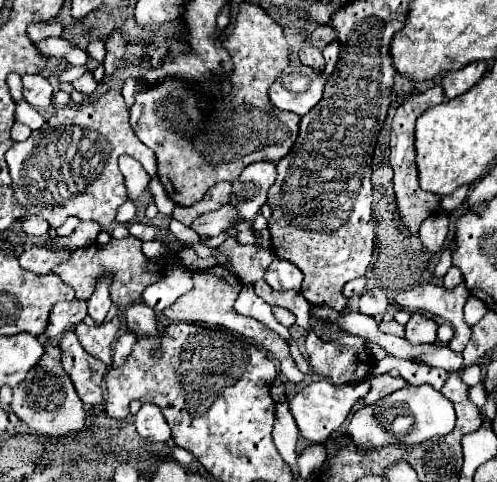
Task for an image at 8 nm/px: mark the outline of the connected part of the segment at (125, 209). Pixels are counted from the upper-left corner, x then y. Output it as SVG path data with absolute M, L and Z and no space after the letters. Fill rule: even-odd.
M128 198L126 202L118 208L116 221L123 224L131 222L136 216L136 208L134 201Z

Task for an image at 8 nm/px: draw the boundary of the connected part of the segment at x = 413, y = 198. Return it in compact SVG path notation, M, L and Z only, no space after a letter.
M440 85L428 89L426 93L414 95L412 99L408 99L406 103L402 103L394 115L392 121L392 131L390 131L390 165L394 169L394 189L396 189L396 201L398 201L398 209L400 209L400 217L404 221L404 225L408 227L408 231L412 235L418 235L420 223L438 213L440 207L440 197L426 193L420 189L418 185L418 169L416 169L416 151L414 151L414 123L418 119L420 113L424 113L428 107L434 107L438 103L444 101L444 91Z

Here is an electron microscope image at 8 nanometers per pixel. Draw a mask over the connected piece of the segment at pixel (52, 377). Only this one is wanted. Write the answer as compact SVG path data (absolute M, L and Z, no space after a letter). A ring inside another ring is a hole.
M48 339L44 345L44 355L40 357L38 365L34 365L26 375L26 379L12 389L14 397L10 403L12 411L28 427L36 429L42 435L56 435L56 437L84 429L84 419L86 419L84 405L76 395L72 379L60 365L60 355L62 355L60 347L52 343L52 339Z

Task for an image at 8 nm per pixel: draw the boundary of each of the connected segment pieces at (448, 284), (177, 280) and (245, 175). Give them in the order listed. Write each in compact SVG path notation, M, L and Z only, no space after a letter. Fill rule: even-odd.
M452 267L448 273L446 273L446 277L444 277L444 289L454 289L454 287L458 287L462 283L462 273L460 273L460 269L458 267Z
M168 263L164 267L164 277L152 285L148 285L142 293L142 299L154 311L162 311L170 307L178 297L192 289L192 271L178 263Z
M268 161L248 165L242 171L242 175L232 183L230 199L240 217L254 219L254 215L260 211L260 205L266 201L270 185L276 181L276 175L276 165Z

